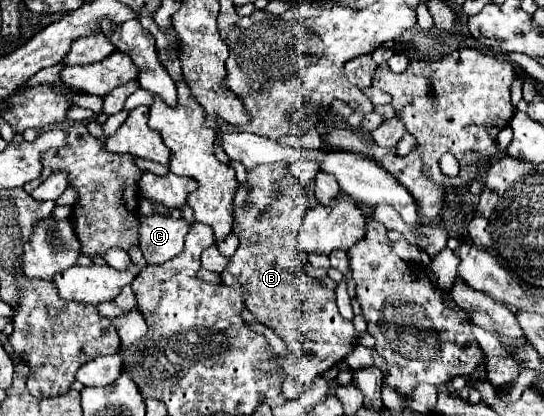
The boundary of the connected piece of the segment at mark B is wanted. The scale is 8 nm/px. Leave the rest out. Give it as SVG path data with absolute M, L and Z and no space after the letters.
M263 164L247 170L247 182L237 186L233 218L239 248L229 268L221 274L223 284L243 288L245 302L257 322L271 328L287 346L285 356L273 356L257 364L263 372L279 372L309 388L313 378L339 364L357 344L351 322L341 318L335 292L305 272L307 252L297 248L297 234L307 212L307 192L289 176L285 164Z

